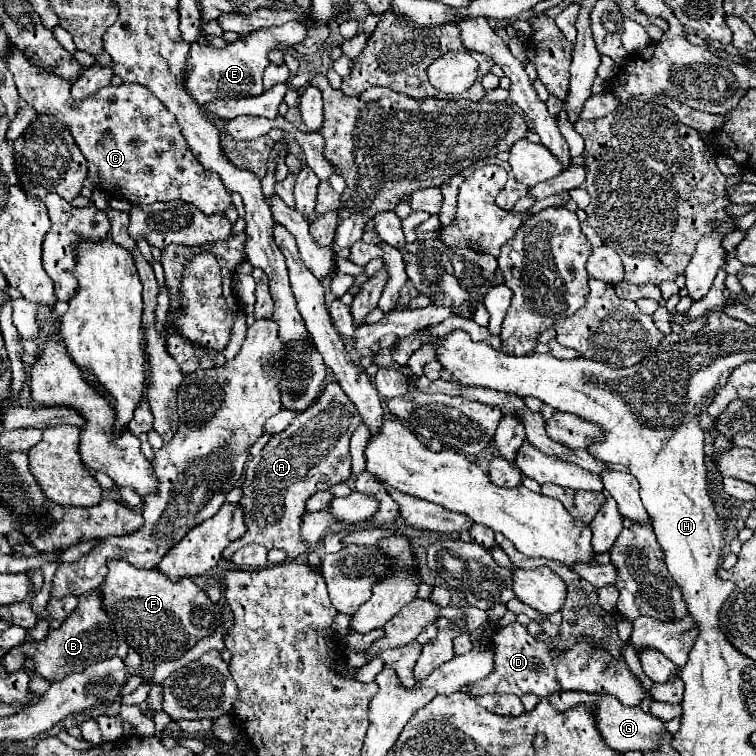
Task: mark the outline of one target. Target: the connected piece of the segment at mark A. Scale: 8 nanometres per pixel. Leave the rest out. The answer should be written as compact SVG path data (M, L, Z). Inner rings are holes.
M330 382L316 398L316 404L296 416L286 430L274 434L262 452L246 464L242 498L238 504L244 508L244 522L248 528L240 540L226 548L224 556L228 558L246 544L262 544L268 550L280 548L290 560L304 554L310 548L300 534L306 500L316 492L330 490L334 484L350 478L348 442L358 424L360 414L354 404L342 392L340 384Z

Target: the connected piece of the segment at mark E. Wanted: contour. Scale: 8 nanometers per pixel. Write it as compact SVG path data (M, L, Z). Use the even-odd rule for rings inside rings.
M308 20L304 22L288 22L276 28L258 30L238 42L232 42L228 48L214 48L210 44L198 44L194 42L190 46L188 54L188 76L186 76L186 88L190 96L198 104L206 104L214 98L246 98L246 96L258 96L264 92L262 88L262 72L270 64L268 52L276 48L292 48L300 44L306 36L306 28L310 26Z

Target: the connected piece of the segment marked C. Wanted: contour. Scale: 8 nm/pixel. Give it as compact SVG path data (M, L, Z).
M12 46L12 54L4 58L4 62L14 74L18 94L38 114L52 114L70 128L78 148L88 160L88 178L98 190L114 198L126 198L138 206L182 200L194 204L204 214L232 208L232 196L224 188L220 176L200 168L196 156L192 156L188 144L184 144L176 118L152 96L152 92L148 92L148 88L140 84L106 86L82 102L68 104L68 90L72 84L56 74L48 74L48 70L32 66L16 46Z

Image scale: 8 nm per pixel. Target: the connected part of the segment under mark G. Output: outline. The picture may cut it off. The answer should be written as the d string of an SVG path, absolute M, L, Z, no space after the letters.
M556 692L556 694L548 696L548 700L554 706L554 710L558 710L558 712L564 712L578 704L592 704L592 712L596 716L596 728L598 728L602 740L606 742L606 746L614 748L620 754L628 752L628 750L650 750L650 748L656 748L660 738L670 738L670 734L664 730L662 720L658 720L652 714L646 714L638 706L636 708L624 706L614 696L608 696L608 694L594 696L594 694L586 694L586 692Z

